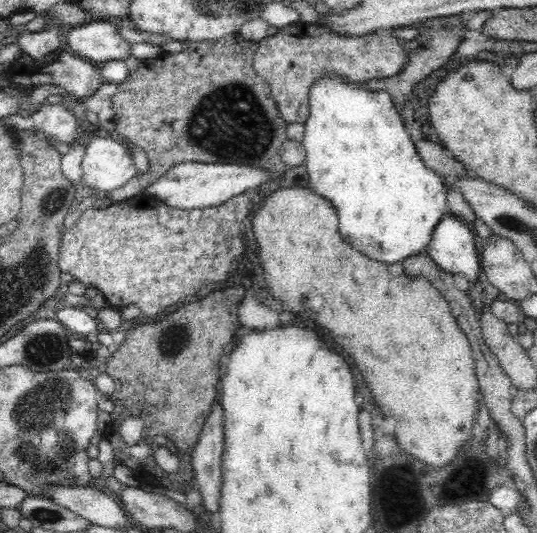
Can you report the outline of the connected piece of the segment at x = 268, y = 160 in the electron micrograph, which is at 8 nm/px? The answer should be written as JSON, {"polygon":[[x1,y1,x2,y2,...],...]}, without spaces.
{"polygon":[[241,34,228,35,221,38,217,42,191,42,189,48,185,48,183,52,178,54,161,53,156,58,150,60,140,60,140,64,136,71,127,78,124,82,119,84,116,94,111,98,112,108,115,112,115,132,121,137,126,138,137,147,145,151,148,157,149,169,141,174,137,172,134,177,126,184,111,191,108,196,112,198,113,202,120,203,136,194,141,193,141,190,153,182,157,182,165,172,169,172,173,167,182,163,199,163,199,164,233,164,237,166,252,166,257,169,265,169,269,173,269,180,283,176,285,171,289,168,282,162,279,150,282,144,287,140,286,122,281,120,281,115,277,112,277,103,272,97,272,91,269,84,256,72,254,69,254,57,258,50,258,42,253,40,245,40]]}

